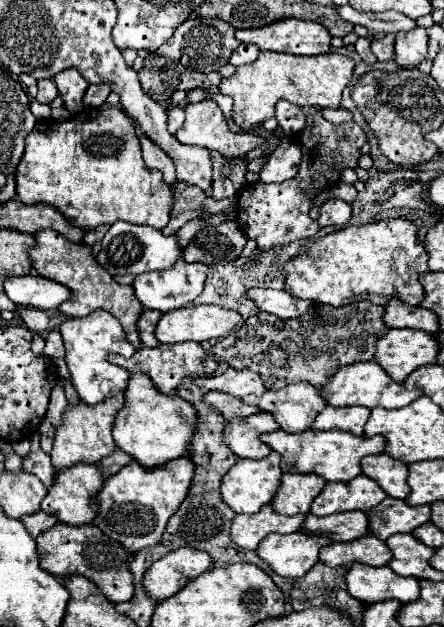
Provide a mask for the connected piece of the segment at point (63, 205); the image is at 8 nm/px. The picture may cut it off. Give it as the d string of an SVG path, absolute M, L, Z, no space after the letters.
M116 106L86 108L84 112L64 122L38 122L26 138L24 156L16 168L16 196L24 204L44 202L54 206L72 226L84 230L92 230L100 224L114 224L118 220L162 230L168 224L172 210L172 188L164 186L160 172L150 172L146 168L140 152L140 140L136 136L136 126L132 118Z

